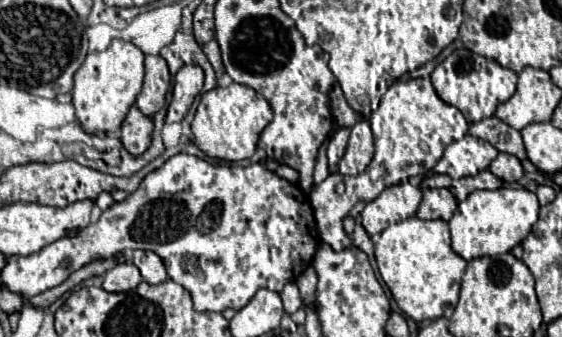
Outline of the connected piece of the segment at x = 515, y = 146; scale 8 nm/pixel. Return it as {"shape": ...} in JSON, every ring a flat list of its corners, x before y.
{"shape":[[495,116,471,124,469,134,491,142,499,152,507,152,507,154,517,156,519,160,527,160,521,134,515,128,511,128,509,124,495,118]]}

